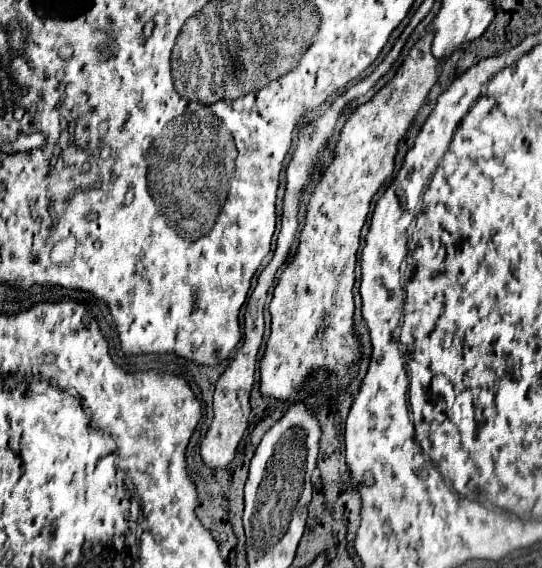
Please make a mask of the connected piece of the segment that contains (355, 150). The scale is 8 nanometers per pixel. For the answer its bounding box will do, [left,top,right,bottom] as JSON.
[259,36,439,400]

